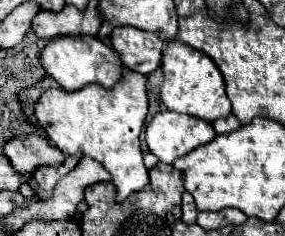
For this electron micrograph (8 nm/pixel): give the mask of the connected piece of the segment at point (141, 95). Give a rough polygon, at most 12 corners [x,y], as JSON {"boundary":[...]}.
{"boundary":[[147,77],[47,89],[35,105],[65,157],[93,157],[117,203],[149,185]]}

